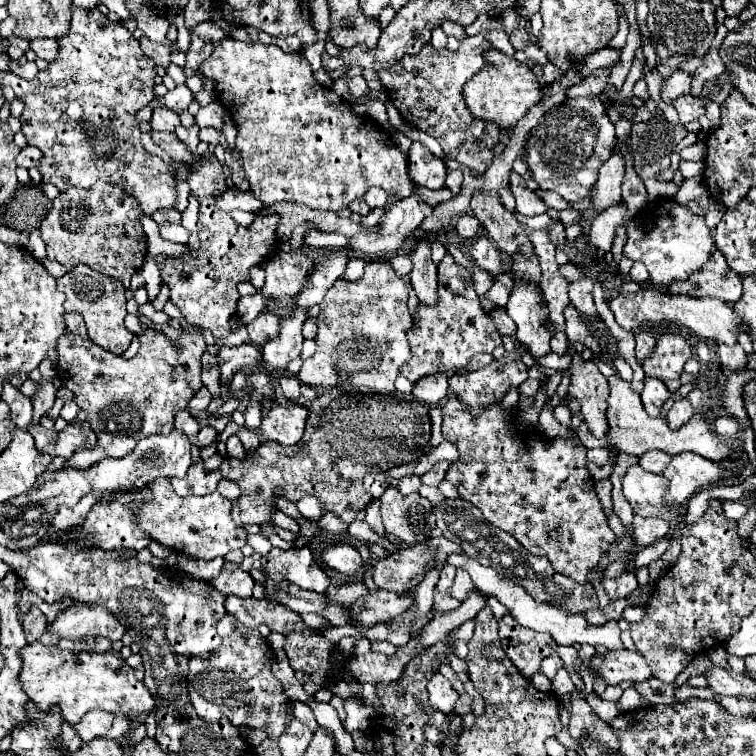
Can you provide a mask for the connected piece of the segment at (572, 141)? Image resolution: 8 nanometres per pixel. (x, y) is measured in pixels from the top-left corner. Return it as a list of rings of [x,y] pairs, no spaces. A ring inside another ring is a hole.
[[[574,98],[550,108],[528,138],[528,166],[540,190],[552,190],[566,202],[582,200],[596,184],[598,168],[614,154],[614,126],[600,98]]]

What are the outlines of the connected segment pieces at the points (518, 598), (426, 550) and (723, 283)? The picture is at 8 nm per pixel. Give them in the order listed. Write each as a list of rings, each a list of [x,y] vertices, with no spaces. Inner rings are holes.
[[[450,554],[448,556],[448,564],[456,566],[456,568],[464,568],[474,586],[480,588],[484,594],[488,596],[494,596],[500,600],[500,604],[504,604],[514,620],[526,628],[532,628],[536,632],[548,632],[554,636],[556,644],[564,644],[564,646],[574,646],[574,644],[602,644],[606,646],[608,650],[624,650],[622,646],[622,640],[620,640],[620,628],[618,628],[618,622],[608,622],[604,626],[592,626],[584,614],[576,614],[576,616],[570,616],[564,612],[564,608],[554,608],[552,604],[544,604],[544,602],[536,602],[520,584],[516,584],[514,580],[510,580],[508,576],[504,576],[502,572],[494,570],[494,568],[488,568],[488,566],[482,566],[478,560],[472,560],[464,554]]]
[[[426,544],[406,546],[374,564],[374,582],[378,588],[398,594],[408,592],[408,580],[434,560],[434,548]]]
[[[714,250],[710,260],[698,272],[694,272],[686,282],[672,282],[668,286],[668,294],[688,294],[688,296],[696,296],[696,298],[708,296],[708,298],[720,298],[720,300],[724,300],[728,304],[738,302],[740,296],[742,296],[742,276],[732,272],[728,268],[728,264],[718,260],[718,258],[724,258],[724,256],[720,254],[720,250]]]

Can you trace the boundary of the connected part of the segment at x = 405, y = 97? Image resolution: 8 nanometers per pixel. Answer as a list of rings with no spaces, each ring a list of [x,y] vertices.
[[[486,32],[468,36],[456,52],[450,52],[448,48],[436,50],[434,46],[424,46],[418,54],[405,55],[388,70],[377,73],[390,102],[398,108],[406,124],[436,138],[450,160],[478,172],[488,170],[494,158],[492,148],[500,142],[500,128],[496,128],[492,122],[476,120],[476,116],[464,108],[462,98],[464,84],[486,64],[484,50],[490,48],[490,42],[484,36]]]

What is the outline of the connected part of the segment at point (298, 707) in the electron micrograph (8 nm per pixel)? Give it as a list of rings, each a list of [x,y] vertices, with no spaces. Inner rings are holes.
[[[294,702],[294,716],[296,716],[298,720],[306,722],[312,730],[318,728],[316,718],[314,718],[314,712],[312,712],[312,708],[310,708],[308,704],[304,704],[304,702]]]

